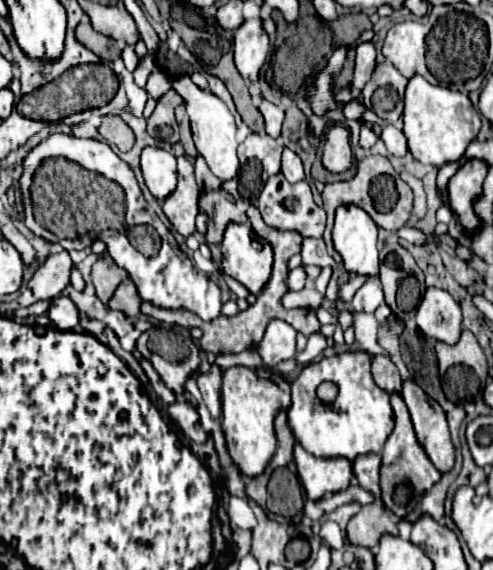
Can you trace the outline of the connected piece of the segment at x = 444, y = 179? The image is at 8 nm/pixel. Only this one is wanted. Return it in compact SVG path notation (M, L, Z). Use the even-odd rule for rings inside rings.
M452 161L452 163L442 165L440 171L438 171L438 183L436 183L436 185L446 191L446 183L448 183L448 179L456 173L456 169L458 169L458 161Z

